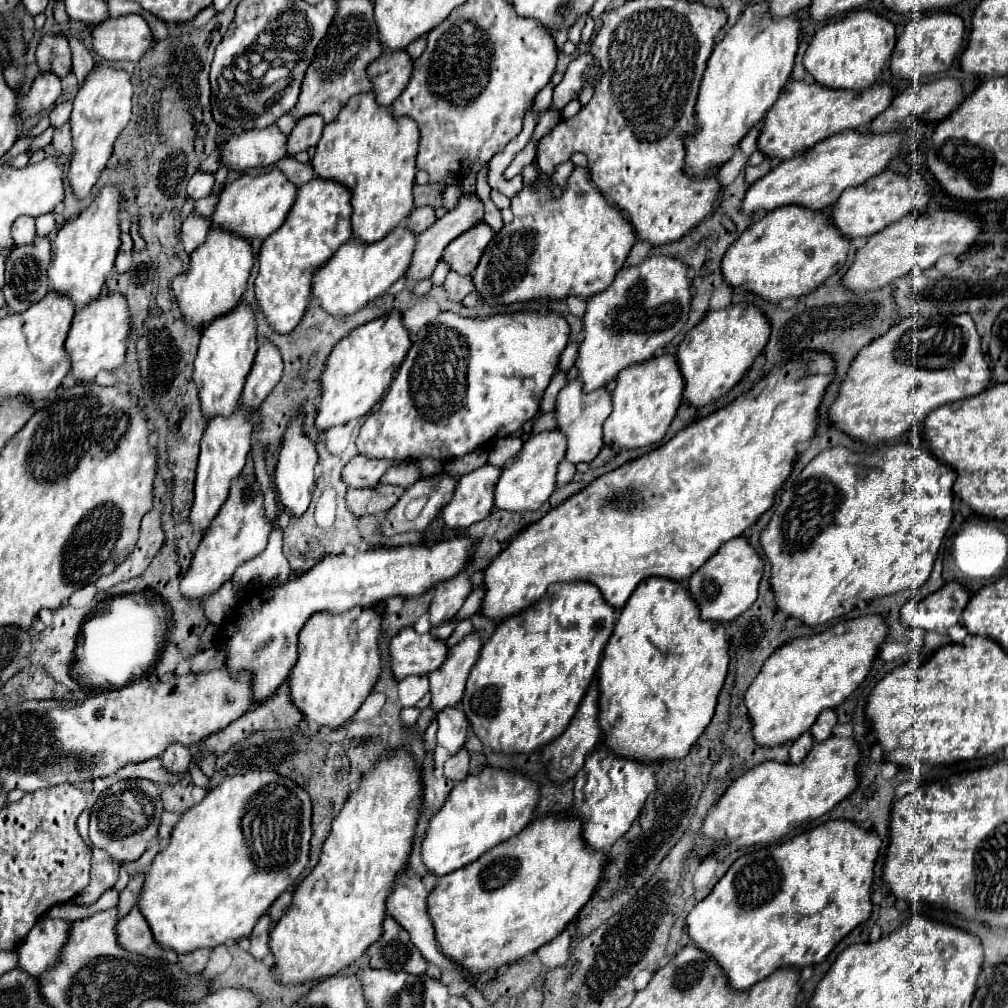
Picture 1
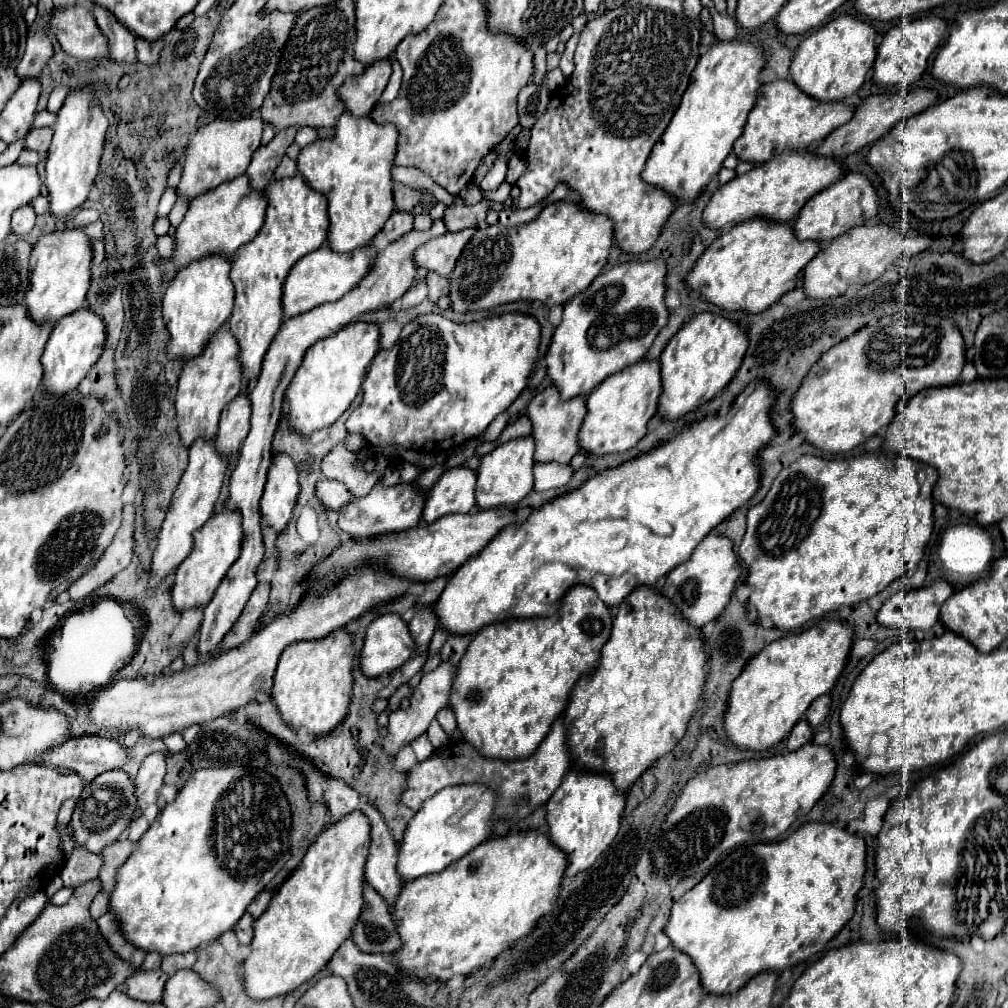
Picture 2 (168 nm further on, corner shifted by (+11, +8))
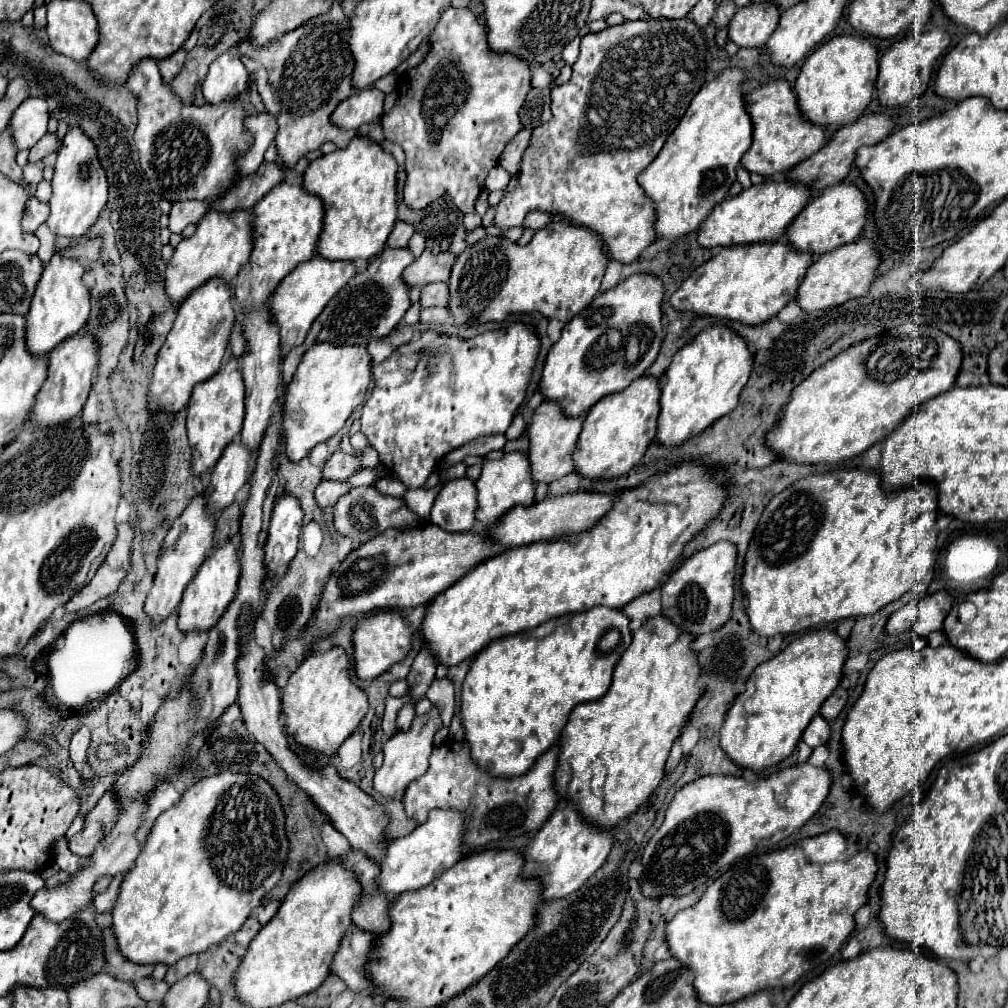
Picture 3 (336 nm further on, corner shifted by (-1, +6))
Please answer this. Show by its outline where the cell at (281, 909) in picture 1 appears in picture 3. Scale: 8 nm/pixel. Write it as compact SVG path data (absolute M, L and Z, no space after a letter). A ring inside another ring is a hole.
M266 901L266 903L262 903L262 905L256 909L256 917L258 917L260 925L266 925L266 923L276 915L278 907L280 907L280 901Z

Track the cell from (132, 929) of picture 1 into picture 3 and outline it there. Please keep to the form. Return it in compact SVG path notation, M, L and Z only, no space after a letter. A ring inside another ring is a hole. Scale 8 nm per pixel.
M108 927L102 931L104 933L104 951L106 951L106 959L108 959L108 973L120 981L128 981L128 983L136 983L144 977L148 977L154 969L154 965L138 965L128 961L118 945L116 945L116 937L114 931Z

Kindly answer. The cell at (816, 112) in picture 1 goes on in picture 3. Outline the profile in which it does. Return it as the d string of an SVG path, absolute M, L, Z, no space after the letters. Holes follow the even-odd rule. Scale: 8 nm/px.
M784 79L770 81L762 85L760 89L746 95L746 109L754 123L754 141L752 147L742 157L742 167L750 173L760 173L764 177L770 177L774 173L784 173L792 169L796 163L808 159L808 155L814 155L828 143L830 133L826 127L810 123L804 119L794 89Z

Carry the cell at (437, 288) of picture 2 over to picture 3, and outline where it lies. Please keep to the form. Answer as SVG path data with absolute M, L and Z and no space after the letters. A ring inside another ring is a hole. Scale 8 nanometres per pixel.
M430 283L422 289L422 307L440 305L444 307L448 303L448 283Z

